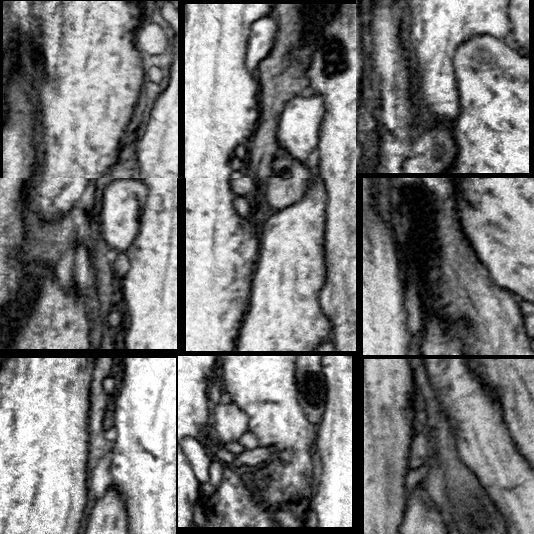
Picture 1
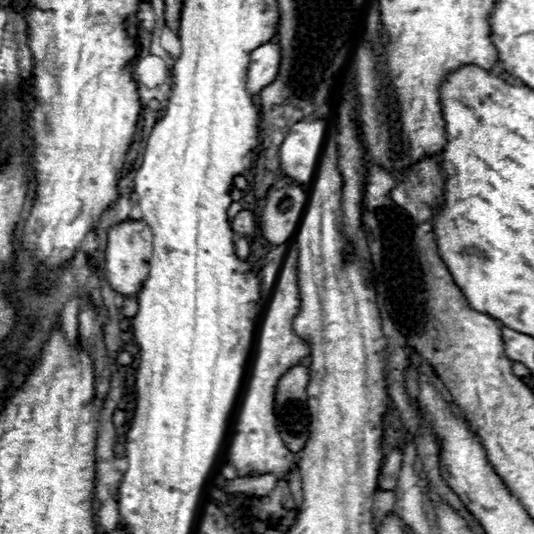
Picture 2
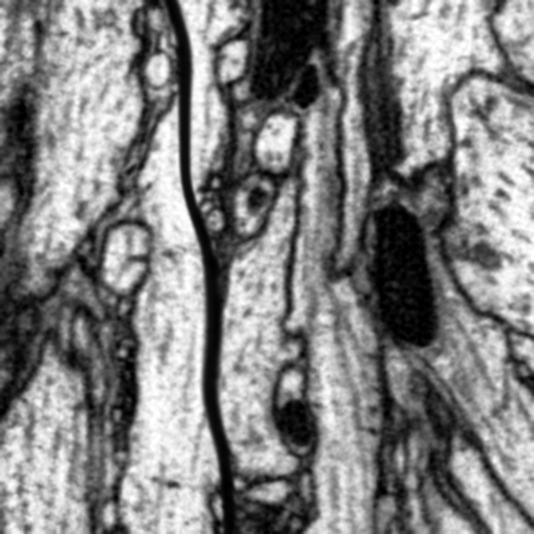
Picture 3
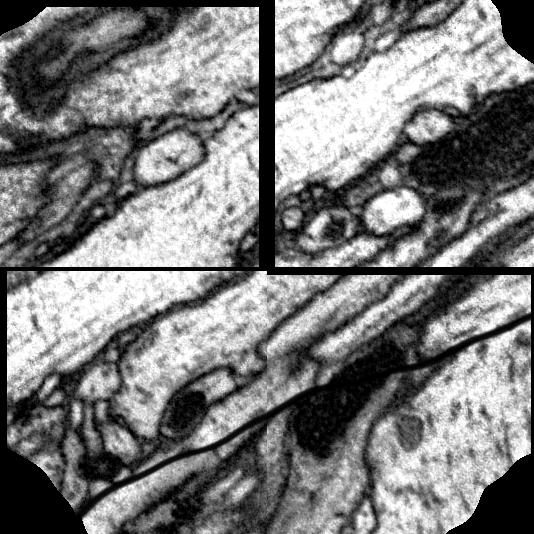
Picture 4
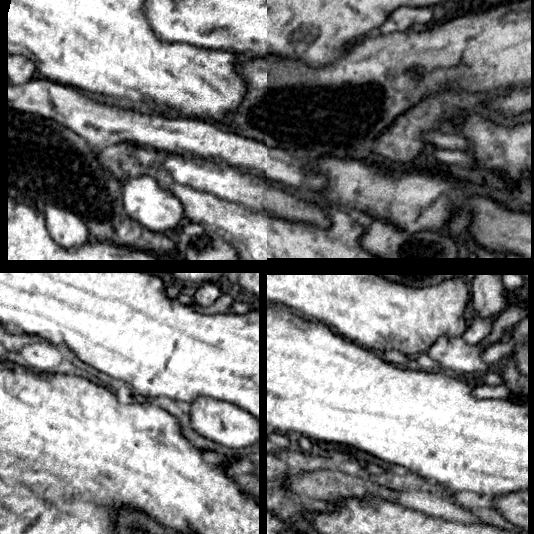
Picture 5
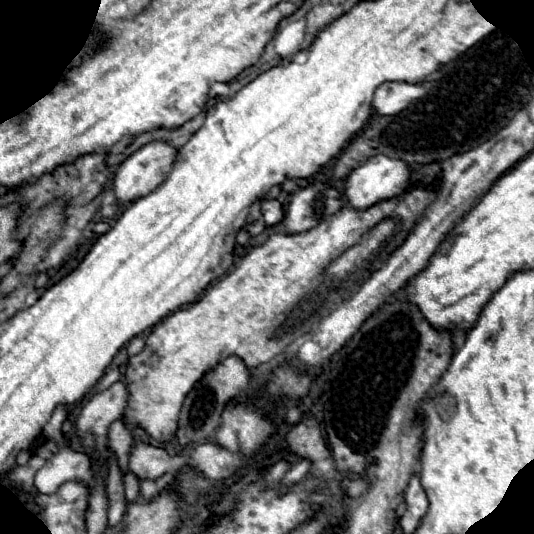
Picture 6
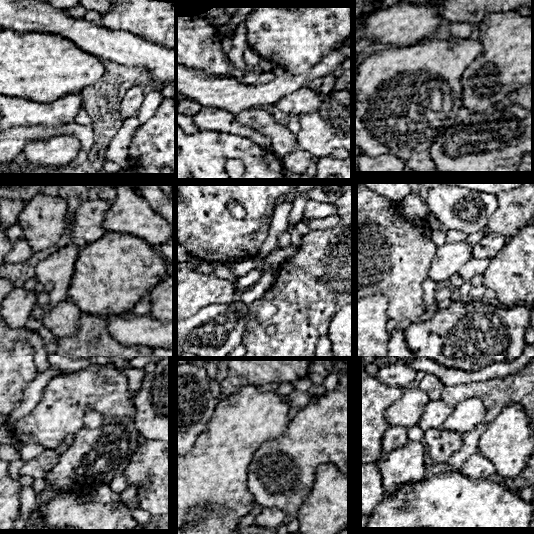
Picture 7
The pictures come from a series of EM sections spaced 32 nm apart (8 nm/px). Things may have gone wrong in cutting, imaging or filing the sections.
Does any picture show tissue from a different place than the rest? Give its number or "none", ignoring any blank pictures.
7

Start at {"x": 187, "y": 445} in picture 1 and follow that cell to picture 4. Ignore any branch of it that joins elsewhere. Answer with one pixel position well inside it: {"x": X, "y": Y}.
{"x": 50, "y": 385}

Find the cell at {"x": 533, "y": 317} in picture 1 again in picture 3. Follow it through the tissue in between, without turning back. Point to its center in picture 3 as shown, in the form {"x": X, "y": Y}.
{"x": 526, "y": 350}

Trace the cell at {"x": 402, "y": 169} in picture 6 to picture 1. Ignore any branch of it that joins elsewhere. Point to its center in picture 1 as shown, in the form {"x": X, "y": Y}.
{"x": 301, "y": 123}

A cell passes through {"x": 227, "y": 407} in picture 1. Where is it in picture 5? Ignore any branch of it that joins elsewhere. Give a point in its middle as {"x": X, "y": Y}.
{"x": 457, "y": 355}

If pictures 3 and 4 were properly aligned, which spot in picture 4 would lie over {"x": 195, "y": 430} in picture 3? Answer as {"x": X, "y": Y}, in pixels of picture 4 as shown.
{"x": 94, "y": 313}

